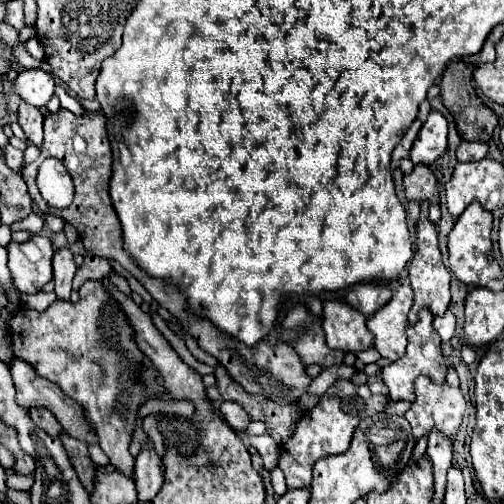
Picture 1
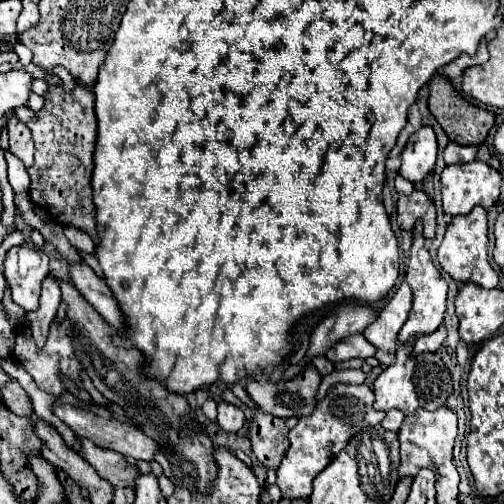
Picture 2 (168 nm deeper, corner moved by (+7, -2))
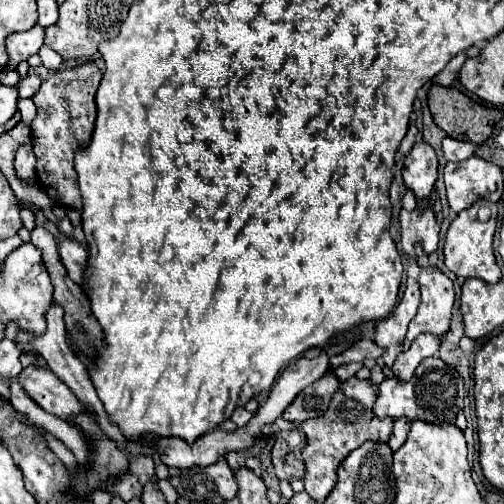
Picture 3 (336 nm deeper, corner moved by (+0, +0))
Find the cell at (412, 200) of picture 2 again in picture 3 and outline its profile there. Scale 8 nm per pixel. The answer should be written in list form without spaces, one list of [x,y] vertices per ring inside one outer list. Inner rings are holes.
[[[415,209],[415,211],[401,211],[401,249],[405,255],[417,259],[415,255],[415,243],[421,243],[423,251],[429,255],[437,251],[439,241],[439,225],[435,219],[435,213],[427,209]]]

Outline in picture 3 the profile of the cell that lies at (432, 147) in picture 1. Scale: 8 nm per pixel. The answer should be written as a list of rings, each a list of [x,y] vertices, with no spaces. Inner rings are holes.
[[[425,141],[417,143],[405,157],[403,181],[415,193],[417,201],[429,197],[437,181],[437,157],[431,145]]]

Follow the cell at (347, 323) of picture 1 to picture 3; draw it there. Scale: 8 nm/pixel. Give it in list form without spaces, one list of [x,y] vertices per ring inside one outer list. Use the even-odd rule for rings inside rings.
[[[359,339],[359,341],[355,341],[349,349],[345,349],[343,353],[331,357],[329,363],[331,363],[331,367],[335,369],[335,367],[345,365],[345,363],[351,363],[351,361],[365,361],[365,359],[369,359],[369,357],[377,359],[377,357],[381,357],[381,355],[383,355],[383,349],[377,347],[371,339]]]

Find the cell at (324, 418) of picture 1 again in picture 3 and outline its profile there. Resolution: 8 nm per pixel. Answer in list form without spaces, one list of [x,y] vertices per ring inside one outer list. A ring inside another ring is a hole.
[[[357,377],[341,383],[339,391],[331,399],[331,405],[325,415],[317,419],[309,419],[301,423],[301,429],[307,435],[307,447],[303,449],[303,459],[307,467],[307,475],[303,479],[305,491],[317,501],[325,501],[327,495],[333,491],[337,483],[337,469],[341,461],[357,447],[361,447],[365,441],[375,443],[387,443],[389,435],[393,431],[393,421],[379,419],[373,415],[373,403],[377,399],[377,391],[371,385],[371,381],[361,381]]]

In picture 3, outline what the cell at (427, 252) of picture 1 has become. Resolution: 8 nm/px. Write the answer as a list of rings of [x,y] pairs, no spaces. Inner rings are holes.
[[[427,255],[419,257],[419,287],[421,287],[421,305],[415,319],[409,323],[407,339],[415,339],[419,333],[431,333],[443,337],[449,331],[451,309],[455,301],[453,283],[439,269],[429,267]]]

